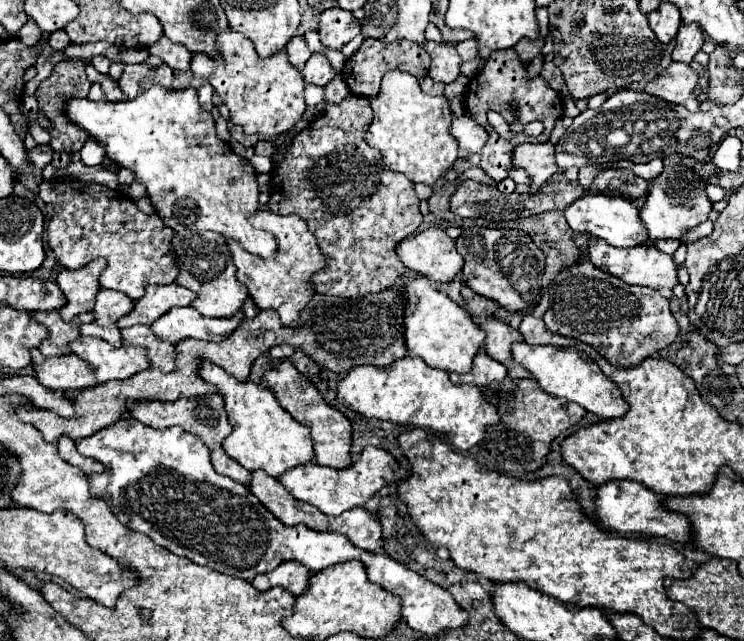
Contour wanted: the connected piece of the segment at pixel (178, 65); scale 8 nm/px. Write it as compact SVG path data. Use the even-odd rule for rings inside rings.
M161 36L161 40L157 40L157 44L153 44L153 48L147 48L147 52L159 56L169 68L183 70L183 72L189 70L191 52L187 48L181 48L181 44L169 42L165 36Z

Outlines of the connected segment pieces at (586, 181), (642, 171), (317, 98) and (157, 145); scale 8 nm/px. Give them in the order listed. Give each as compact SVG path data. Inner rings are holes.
M585 166L579 170L579 182L581 186L591 186L593 184L593 178L597 176L597 172L601 172L601 166L593 168L593 166Z
M653 158L651 162L645 162L645 164L633 164L629 160L619 160L619 162L613 162L613 164L605 164L603 168L623 168L623 170L629 170L629 172L645 178L645 180L651 180L657 174L661 174L663 160L661 158Z
M307 84L303 96L305 96L305 104L307 106L317 106L323 100L323 88L315 86L315 84Z
M153 86L141 92L133 100L123 102L93 102L87 98L69 98L65 100L65 118L79 128L83 128L95 142L105 146L105 156L115 162L119 168L127 168L135 174L137 182L143 182L147 188L147 196L155 206L157 214L165 222L165 226L179 232L181 228L189 230L213 230L223 234L225 238L237 240L247 252L257 254L261 258L273 256L277 242L267 240L267 236L241 236L241 212L253 214L259 208L259 190L257 190L257 174L249 160L241 158L233 152L231 146L221 142L215 136L215 120L211 112L203 110L197 102L197 92L193 88L185 90L167 90L161 86Z

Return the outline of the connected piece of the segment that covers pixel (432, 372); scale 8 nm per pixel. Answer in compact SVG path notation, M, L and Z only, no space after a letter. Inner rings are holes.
M403 356L401 360L395 360L389 368L377 368L377 366L357 366L353 368L345 378L337 382L337 398L343 400L343 404L367 418L379 418L389 420L395 424L409 424L417 428L425 428L435 434L443 434L457 450L469 450L477 442L485 438L485 428L489 424L499 422L499 414L493 406L489 406L481 394L481 390L473 384L461 384L455 386L445 370L429 368L419 358Z

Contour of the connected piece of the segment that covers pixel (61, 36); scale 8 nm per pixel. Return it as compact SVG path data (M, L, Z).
M57 30L57 32L51 32L49 34L49 44L55 48L55 50L63 50L67 48L71 42L69 42L69 36L65 30Z

